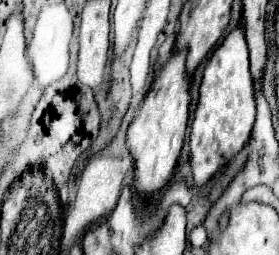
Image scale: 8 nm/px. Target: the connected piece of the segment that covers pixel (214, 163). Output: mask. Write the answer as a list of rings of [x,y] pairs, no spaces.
[[[240,26],[224,38],[224,42],[214,50],[212,58],[204,68],[200,100],[190,132],[190,166],[196,186],[206,186],[212,176],[244,148],[244,144],[250,140],[254,120],[254,80],[250,76],[248,48],[244,40],[244,30]]]

